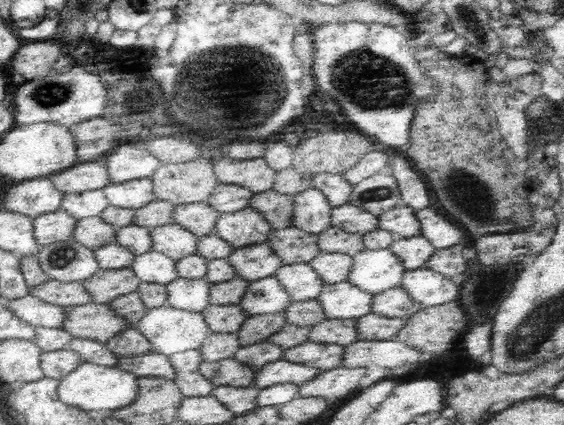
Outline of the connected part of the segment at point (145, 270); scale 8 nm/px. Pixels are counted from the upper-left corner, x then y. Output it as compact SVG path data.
M154 250L146 254L136 255L132 269L141 282L170 284L180 277L176 269L177 261Z

